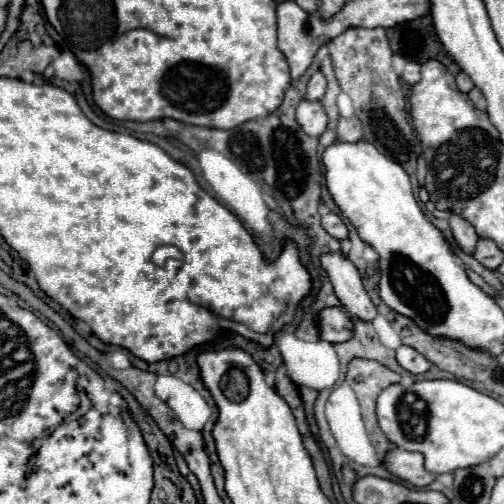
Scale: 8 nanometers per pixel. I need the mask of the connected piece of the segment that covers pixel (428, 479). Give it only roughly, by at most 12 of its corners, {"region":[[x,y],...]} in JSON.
{"region":[[392,448],[384,466],[414,488],[434,482],[420,452]]}

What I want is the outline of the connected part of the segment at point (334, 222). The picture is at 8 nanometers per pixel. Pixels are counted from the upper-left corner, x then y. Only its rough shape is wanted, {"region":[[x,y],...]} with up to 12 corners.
{"region":[[334,212],[322,216],[322,226],[334,238],[346,238],[348,228]]}

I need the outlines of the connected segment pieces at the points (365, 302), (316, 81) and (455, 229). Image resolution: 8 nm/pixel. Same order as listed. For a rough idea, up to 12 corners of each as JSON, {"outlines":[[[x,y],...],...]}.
{"outlines":[[[324,254],[334,292],[346,312],[372,322],[378,310],[348,258]],[[318,70],[308,80],[306,98],[322,100],[326,76]],[[450,214],[450,228],[456,242],[474,252],[478,234],[474,226]]]}

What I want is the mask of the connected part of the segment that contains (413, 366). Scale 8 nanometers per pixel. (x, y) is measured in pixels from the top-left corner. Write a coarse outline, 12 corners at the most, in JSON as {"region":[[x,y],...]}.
{"region":[[400,346],[396,360],[410,374],[424,374],[432,364],[412,346]]}

